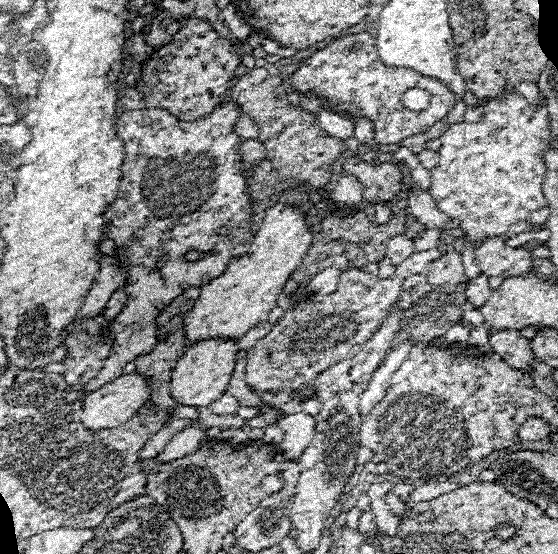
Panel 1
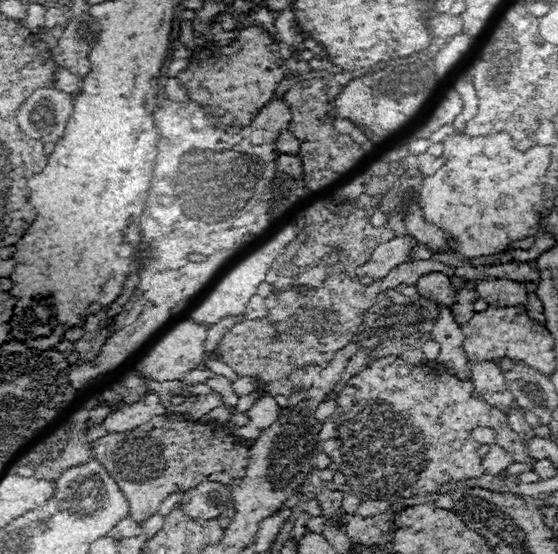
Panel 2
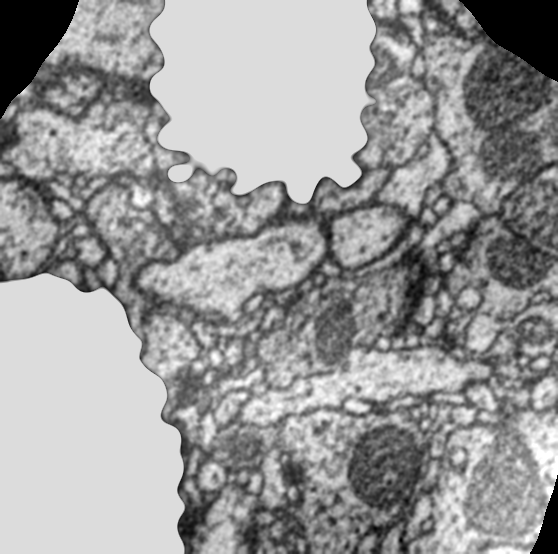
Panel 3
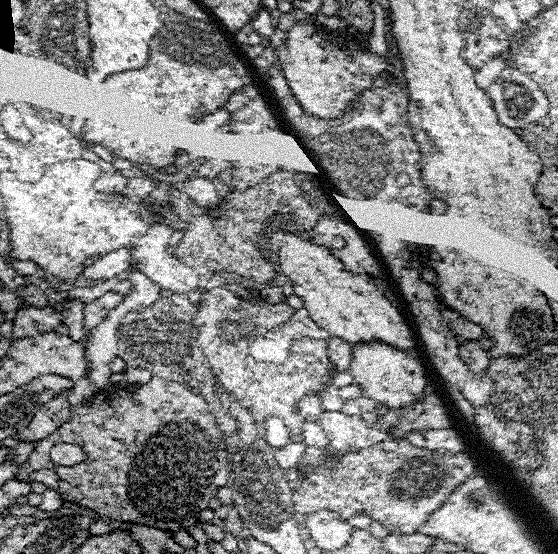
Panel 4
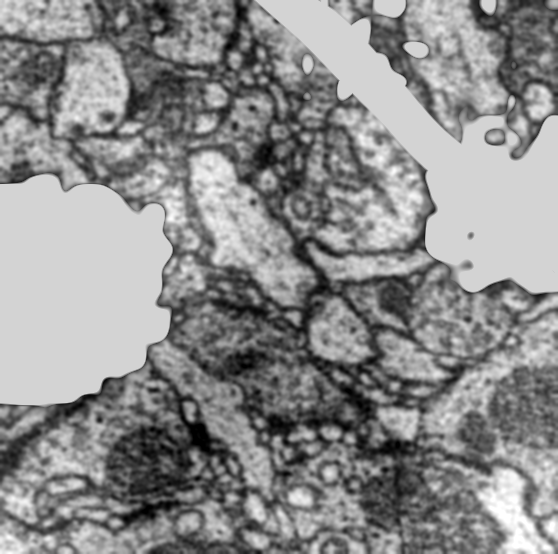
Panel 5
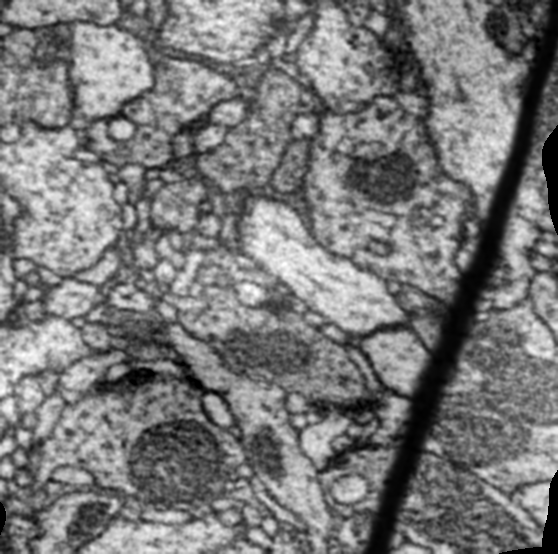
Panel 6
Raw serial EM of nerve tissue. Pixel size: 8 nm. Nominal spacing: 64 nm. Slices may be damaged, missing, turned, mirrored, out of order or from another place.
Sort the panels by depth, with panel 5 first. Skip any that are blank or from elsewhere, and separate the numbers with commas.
5, 3, 6, 1, 2, 4

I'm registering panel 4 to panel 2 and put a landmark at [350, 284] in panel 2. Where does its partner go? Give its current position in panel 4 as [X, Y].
[205, 295]

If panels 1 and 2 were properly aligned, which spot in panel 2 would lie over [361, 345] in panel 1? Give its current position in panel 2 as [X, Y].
[335, 345]

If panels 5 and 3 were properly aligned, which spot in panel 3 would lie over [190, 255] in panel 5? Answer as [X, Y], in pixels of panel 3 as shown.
[215, 336]

